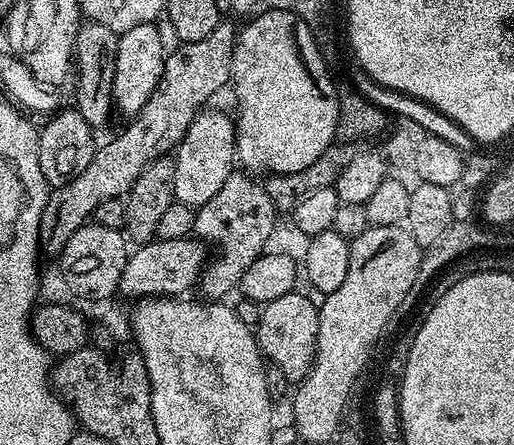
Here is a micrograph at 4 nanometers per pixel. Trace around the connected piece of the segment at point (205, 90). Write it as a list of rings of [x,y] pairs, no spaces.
[[[222,19],[207,39],[178,44],[166,56],[163,75],[155,91],[151,91],[151,99],[143,103],[141,110],[128,122],[129,126],[114,141],[107,142],[102,149],[100,146],[91,163],[87,163],[71,183],[63,183],[50,192],[41,220],[41,244],[46,254],[60,255],[63,247],[67,247],[67,239],[87,224],[99,203],[112,197],[124,198],[154,157],[176,150],[187,135],[187,127],[191,127],[197,114],[208,106],[205,104],[224,85],[226,88],[230,84],[234,40],[235,28],[229,19]]]

